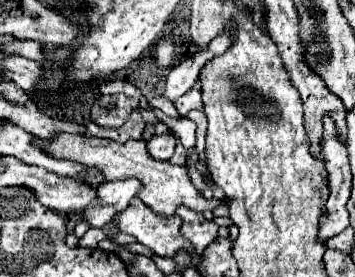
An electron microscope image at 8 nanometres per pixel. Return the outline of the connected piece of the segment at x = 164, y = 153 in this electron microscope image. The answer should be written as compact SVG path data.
M164 133L148 141L148 153L152 155L152 159L168 161L174 155L174 145L176 145L176 139L170 133Z

